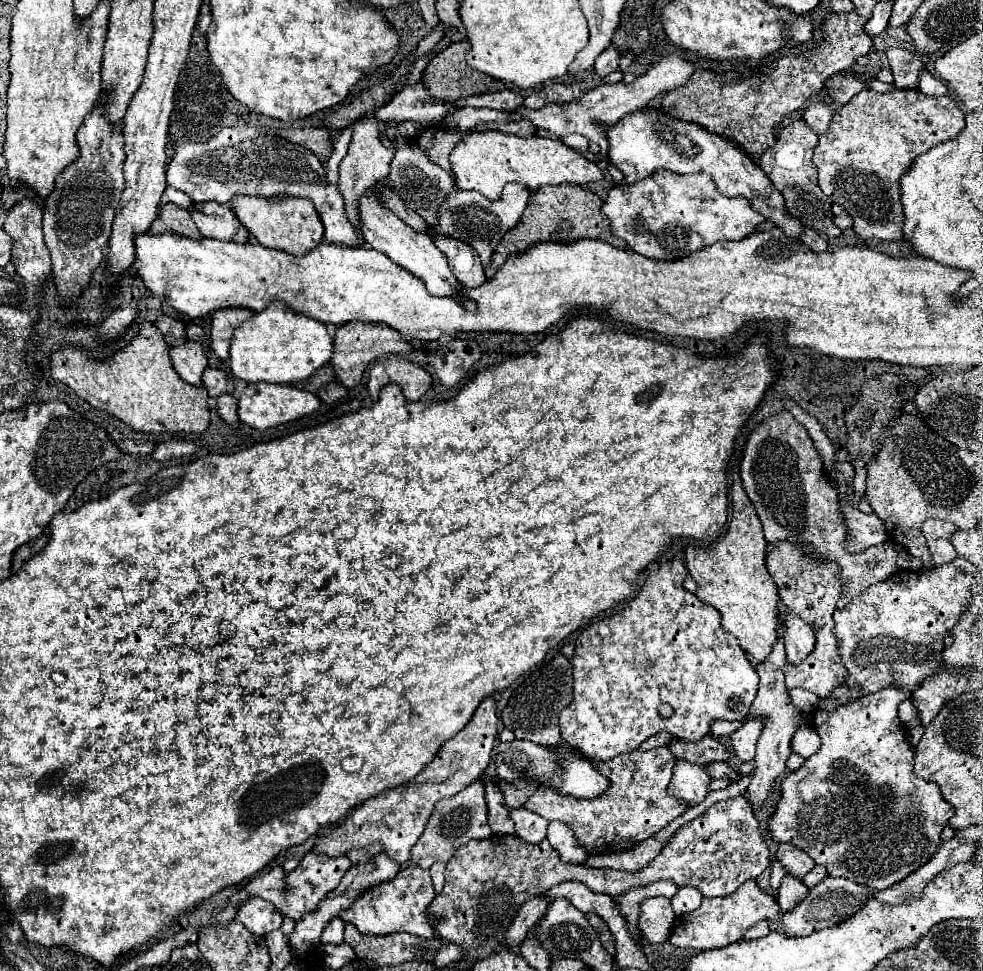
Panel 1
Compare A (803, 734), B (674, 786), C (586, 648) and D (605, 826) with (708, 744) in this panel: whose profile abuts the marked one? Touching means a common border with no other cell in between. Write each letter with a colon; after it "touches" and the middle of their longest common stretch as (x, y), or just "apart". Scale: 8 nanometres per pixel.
A: apart
B: touches (689, 762)
C: touches (691, 741)
D: touches (671, 752)

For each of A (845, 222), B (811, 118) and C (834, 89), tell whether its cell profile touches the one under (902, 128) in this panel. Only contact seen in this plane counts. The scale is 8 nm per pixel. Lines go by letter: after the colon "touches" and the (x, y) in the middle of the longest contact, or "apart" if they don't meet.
A: touches (846, 211)
B: touches (830, 122)
C: touches (851, 97)

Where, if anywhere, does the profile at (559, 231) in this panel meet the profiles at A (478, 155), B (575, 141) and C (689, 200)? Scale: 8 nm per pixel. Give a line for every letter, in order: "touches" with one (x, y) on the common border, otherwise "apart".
A: touches (558, 185)
B: apart
C: touches (610, 228)

